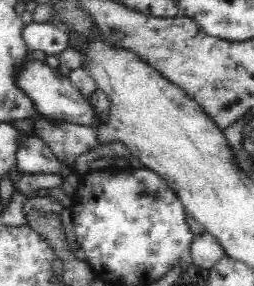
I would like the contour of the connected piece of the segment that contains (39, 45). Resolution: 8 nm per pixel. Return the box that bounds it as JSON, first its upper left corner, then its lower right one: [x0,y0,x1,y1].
[22,22,70,56]

